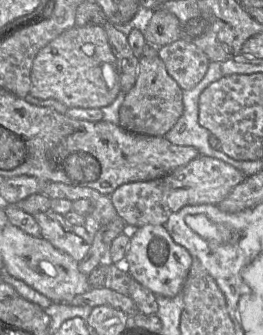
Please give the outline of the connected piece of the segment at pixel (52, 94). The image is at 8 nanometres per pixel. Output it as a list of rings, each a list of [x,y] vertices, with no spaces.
[[[73,26],[43,47],[33,61],[29,93],[36,98],[56,99],[68,108],[102,108],[120,92],[116,57],[103,26]]]

